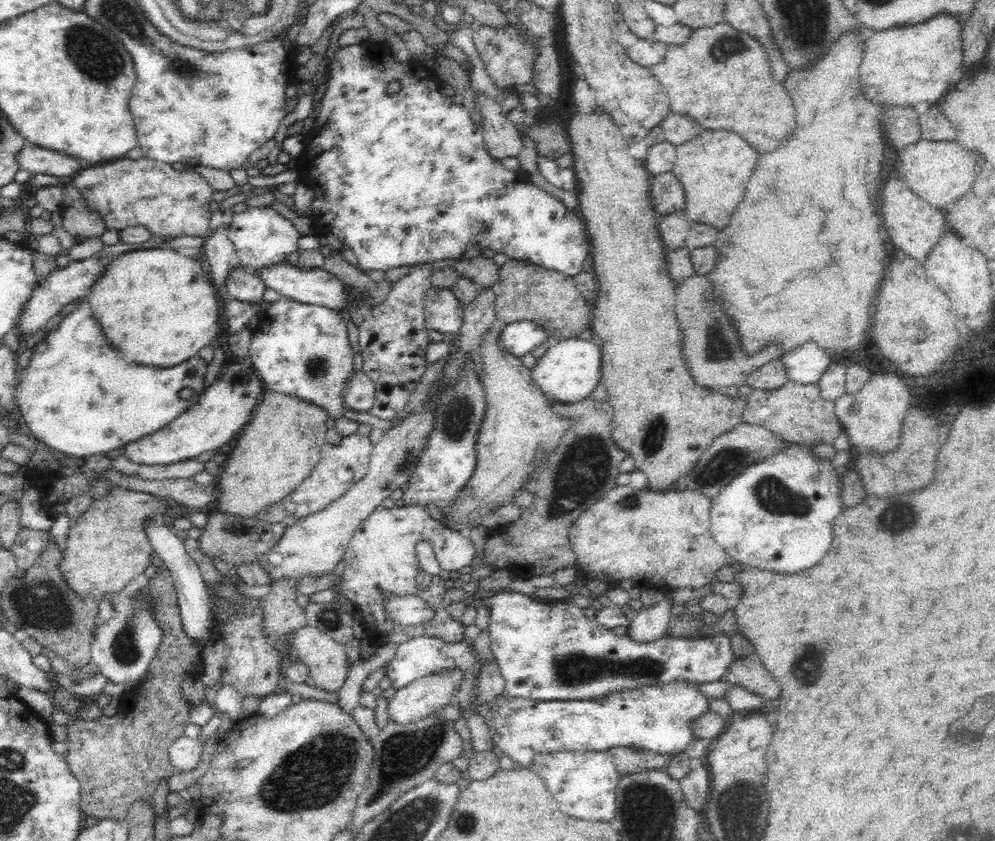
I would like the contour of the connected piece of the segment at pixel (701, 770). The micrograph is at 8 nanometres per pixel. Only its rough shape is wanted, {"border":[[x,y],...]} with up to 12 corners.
{"border":[[706,764],[679,780],[689,808],[702,812],[711,792]]}

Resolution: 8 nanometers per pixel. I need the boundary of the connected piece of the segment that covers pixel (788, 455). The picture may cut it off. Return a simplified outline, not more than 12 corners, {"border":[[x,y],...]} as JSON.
{"border":[[808,445],[746,466],[711,499],[731,562],[818,564],[842,473]]}

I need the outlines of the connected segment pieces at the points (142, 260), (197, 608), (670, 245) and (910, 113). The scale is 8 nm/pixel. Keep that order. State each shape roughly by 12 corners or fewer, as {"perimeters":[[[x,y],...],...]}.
{"perimeters":[[[142,248],[86,299],[128,364],[168,368],[220,336],[200,257]],[[160,519],[146,524],[173,577],[186,636],[212,638],[210,593],[184,541]],[[684,210],[660,216],[666,251],[685,246],[691,224]],[[890,105],[883,132],[898,152],[921,139],[921,109]]]}

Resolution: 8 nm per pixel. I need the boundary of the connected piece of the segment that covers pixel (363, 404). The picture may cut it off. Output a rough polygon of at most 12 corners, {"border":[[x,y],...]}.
{"border":[[362,371],[351,374],[343,394],[346,409],[368,412],[374,381]]}

